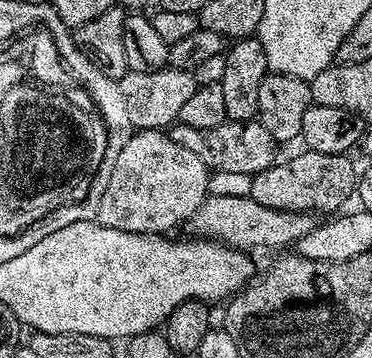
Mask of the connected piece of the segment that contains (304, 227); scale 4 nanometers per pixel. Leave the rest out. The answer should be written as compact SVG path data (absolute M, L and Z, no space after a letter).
M207 194L206 199L192 216L193 234L198 237L213 237L228 247L251 249L250 247L286 247L297 244L316 226L313 214L305 211L281 211L260 205L251 195L224 196Z

